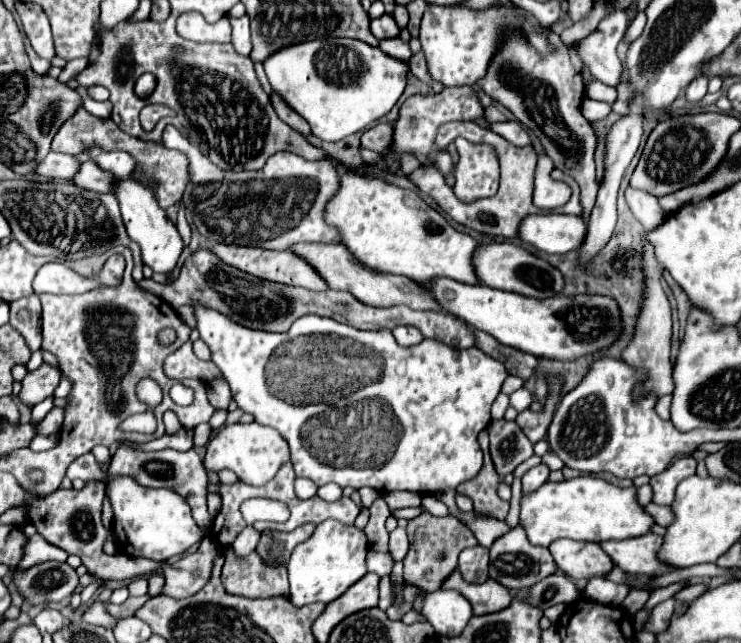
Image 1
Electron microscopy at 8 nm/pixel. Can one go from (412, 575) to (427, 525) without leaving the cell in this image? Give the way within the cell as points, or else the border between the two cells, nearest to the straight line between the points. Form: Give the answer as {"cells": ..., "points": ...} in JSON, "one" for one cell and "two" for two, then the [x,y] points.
{"cells":"one","points":[[416,571]]}

